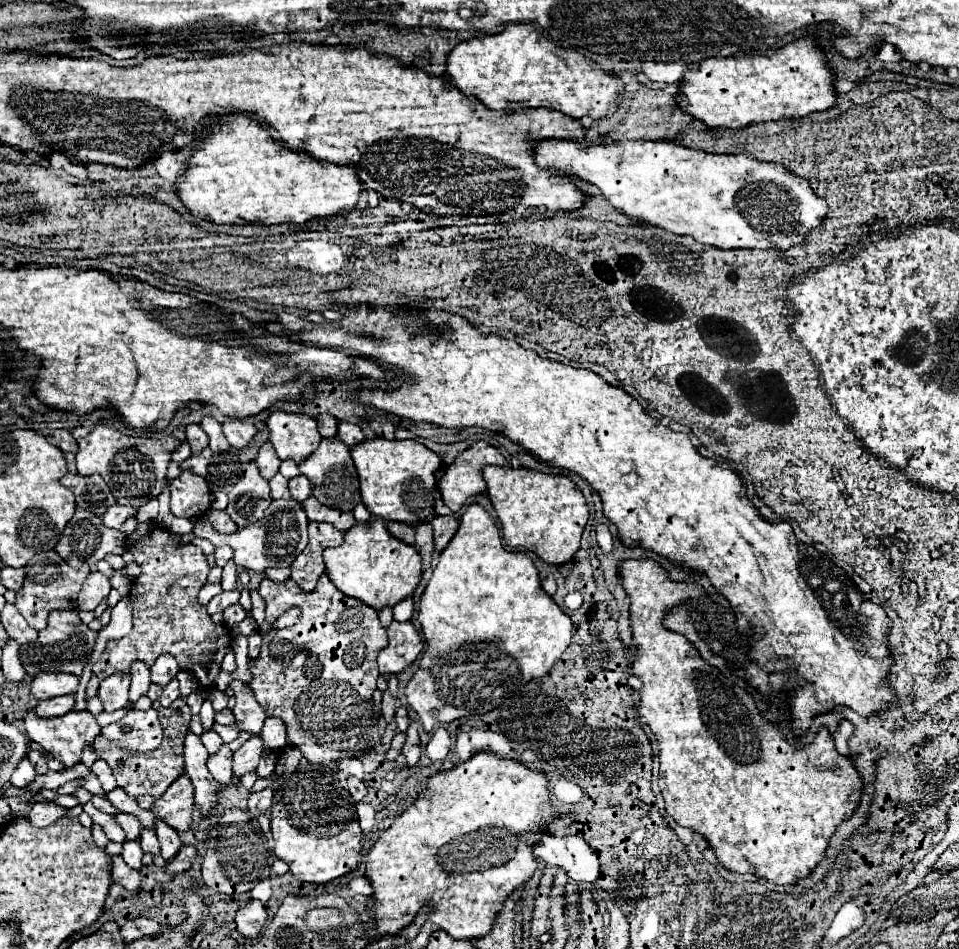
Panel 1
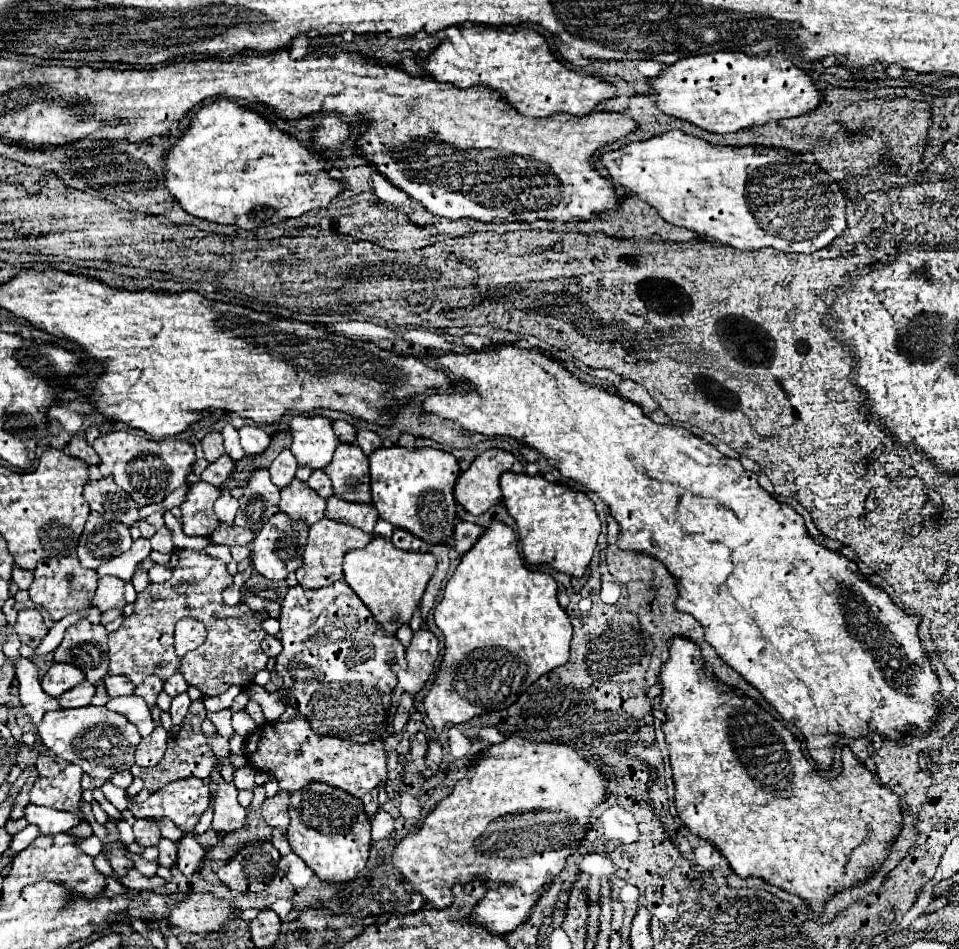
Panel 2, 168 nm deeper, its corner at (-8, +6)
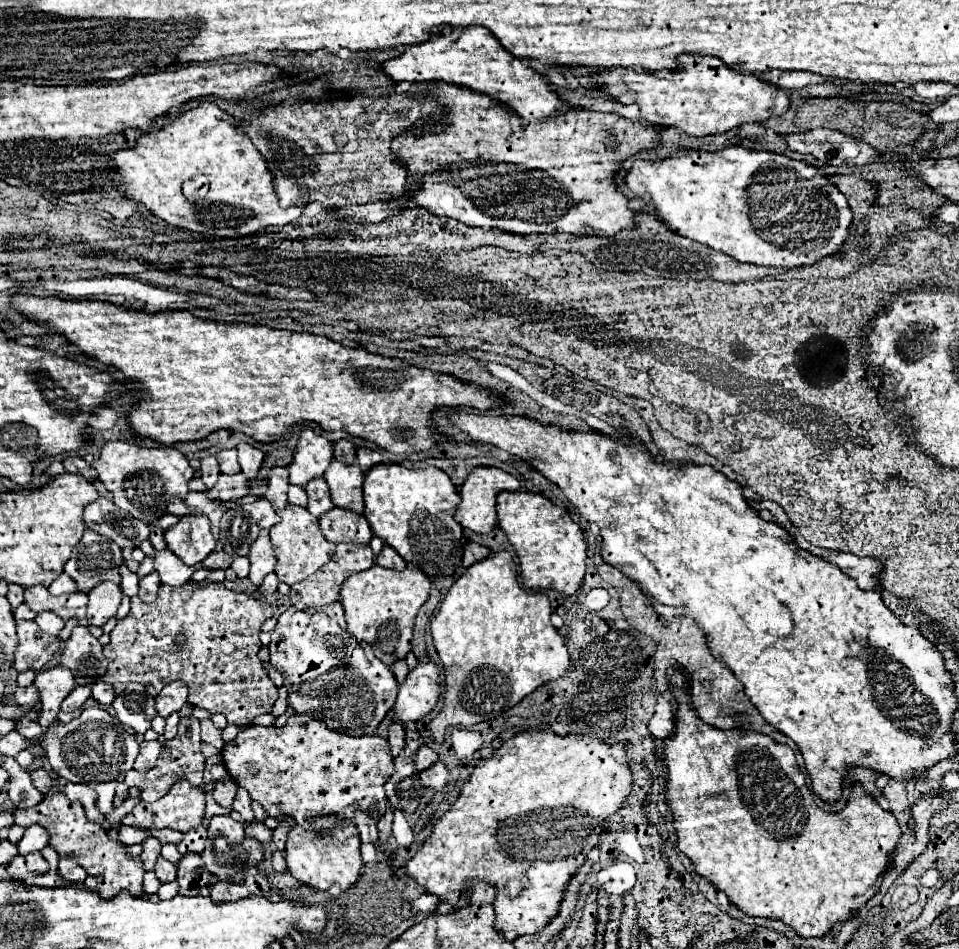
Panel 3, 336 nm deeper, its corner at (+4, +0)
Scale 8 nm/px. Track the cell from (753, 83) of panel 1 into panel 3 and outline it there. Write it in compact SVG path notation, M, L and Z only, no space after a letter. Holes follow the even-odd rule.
M681 55L683 67L669 73L635 73L633 69L611 69L593 75L593 83L617 103L637 103L641 119L657 127L679 127L687 135L703 137L725 133L741 123L765 121L789 109L789 95L777 85L761 81L757 75L737 73L721 59L701 55Z

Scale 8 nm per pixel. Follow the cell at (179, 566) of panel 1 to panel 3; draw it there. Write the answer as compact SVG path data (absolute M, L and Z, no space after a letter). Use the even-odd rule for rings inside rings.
M193 581L181 587L161 585L153 603L131 597L129 615L117 621L109 645L103 647L109 661L103 681L115 687L137 681L147 687L151 697L157 697L167 683L179 679L189 685L191 705L223 713L229 725L253 725L257 715L271 713L279 697L257 657L261 627L271 617L273 607L267 601L231 591L223 583L207 587L197 587ZM177 635L185 635L183 645L177 645Z

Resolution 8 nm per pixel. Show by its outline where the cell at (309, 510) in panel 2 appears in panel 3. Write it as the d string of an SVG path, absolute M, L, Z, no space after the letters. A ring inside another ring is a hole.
M287 505L285 509L279 511L279 517L281 517L281 523L271 527L271 541L277 547L275 573L283 583L295 585L295 583L303 581L305 577L313 575L317 569L321 569L333 557L335 545L323 537L319 519L309 515L309 511L305 507Z

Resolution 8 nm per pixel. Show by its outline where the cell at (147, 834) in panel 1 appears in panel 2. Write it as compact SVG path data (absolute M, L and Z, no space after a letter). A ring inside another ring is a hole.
M161 839L159 845L157 845L157 849L159 849L159 859L157 859L159 865L163 865L163 867L175 865L175 859L177 859L177 845L175 845L173 841Z

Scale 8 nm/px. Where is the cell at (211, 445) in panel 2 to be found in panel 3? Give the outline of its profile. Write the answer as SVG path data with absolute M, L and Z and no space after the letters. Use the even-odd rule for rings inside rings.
M205 457L205 459L201 461L201 481L205 483L207 489L215 487L219 473L221 473L221 471L219 471L219 463L217 463L215 457Z

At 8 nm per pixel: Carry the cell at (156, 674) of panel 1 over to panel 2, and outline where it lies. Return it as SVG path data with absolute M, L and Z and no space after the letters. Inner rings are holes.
M175 671L167 681L165 681L165 691L171 695L171 697L175 697L177 693L183 693L183 691L187 691L187 681L183 679L183 675L181 675L181 671Z

